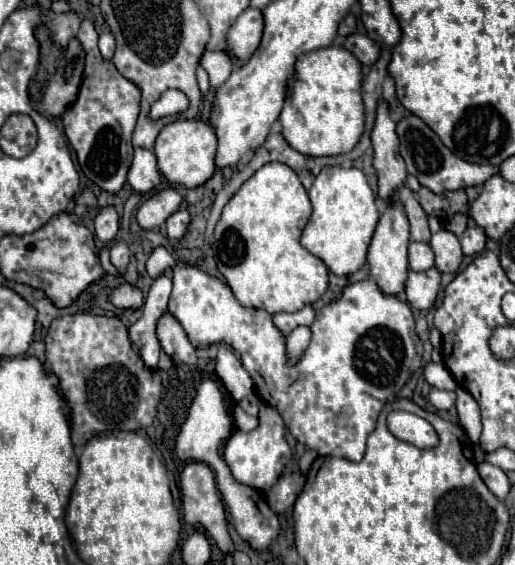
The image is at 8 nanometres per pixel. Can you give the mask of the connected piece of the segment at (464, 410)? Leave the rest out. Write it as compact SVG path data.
M458 387L456 394L456 410L459 424L463 426L463 430L465 430L467 436L471 438L471 442L477 444L477 442L479 442L479 434L481 434L479 404L475 402L475 398L471 398L471 394L467 394L465 388Z

